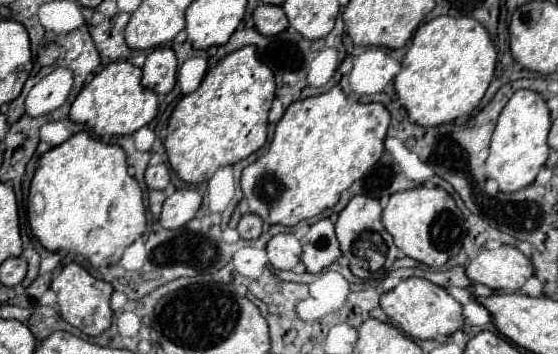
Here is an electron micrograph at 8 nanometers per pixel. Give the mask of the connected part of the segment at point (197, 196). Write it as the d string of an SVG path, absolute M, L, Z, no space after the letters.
M195 188L175 190L163 204L159 224L163 228L179 228L189 222L201 206L201 192Z

